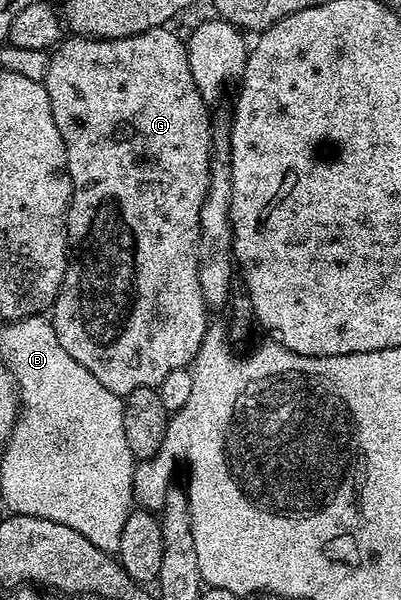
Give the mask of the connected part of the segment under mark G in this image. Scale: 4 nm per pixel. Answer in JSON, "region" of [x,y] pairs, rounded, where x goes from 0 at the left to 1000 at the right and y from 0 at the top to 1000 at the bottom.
{"region":[[[387,43],[382,50],[344,53],[344,60],[324,60],[322,63],[162,62],[157,68],[127,85],[120,100],[120,118],[107,135],[115,153],[125,160],[125,187],[135,187],[135,207],[145,207],[145,220],[155,220],[155,233],[165,240],[170,285],[175,287],[175,300],[180,302],[180,335],[170,338],[170,368],[165,372],[170,378],[170,445],[160,455],[160,465],[150,475],[145,493],[125,512],[125,535],[135,553],[145,560],[145,573],[155,573],[155,580],[165,580],[165,587],[175,587],[175,593],[185,593],[185,600],[195,600],[195,607],[204,607],[204,613],[214,613],[232,627],[244,627],[244,640],[254,640],[257,645],[269,647],[274,653],[302,660],[314,660],[344,647],[394,647],[404,640],[404,633],[414,633],[414,627],[421,620],[476,612],[479,605],[489,602],[489,590],[499,583],[509,555],[519,552],[524,542],[524,532],[519,532],[524,517],[521,512],[509,508],[504,480],[494,473],[489,405],[499,400],[499,348],[519,325],[519,278],[529,275],[529,265],[534,262],[529,203],[519,198],[521,172],[514,168],[509,158],[501,157],[494,140],[484,140],[484,127],[474,120],[474,100],[469,98],[469,78],[461,65],[456,62],[446,63],[434,52],[419,48],[429,47]]]}

